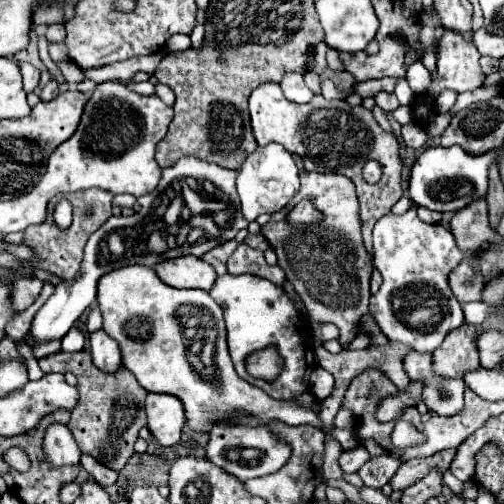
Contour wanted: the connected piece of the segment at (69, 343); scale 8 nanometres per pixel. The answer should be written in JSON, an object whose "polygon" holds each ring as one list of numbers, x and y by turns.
{"polygon":[[71,329,63,339,61,339,61,351,63,353,75,353,75,351,81,351,85,345,85,337,81,331,77,329]]}

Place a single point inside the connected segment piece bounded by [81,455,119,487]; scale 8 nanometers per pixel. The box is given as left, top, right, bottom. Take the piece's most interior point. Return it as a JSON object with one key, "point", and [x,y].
{"point":[96,471]}

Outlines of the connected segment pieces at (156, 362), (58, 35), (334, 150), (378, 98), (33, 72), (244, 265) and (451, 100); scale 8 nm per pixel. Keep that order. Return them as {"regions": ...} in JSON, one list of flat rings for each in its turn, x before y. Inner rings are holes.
{"regions":[[[129,265,115,269,101,277,99,281,99,293,97,293,97,303,103,313,103,329,109,333,119,343,121,355,123,355,123,365,135,375,141,387,145,387,151,393,171,393,179,397,185,405,185,415,187,423,193,431,199,433,209,433,211,427,235,409,243,409,251,417,259,417,263,421,279,419,287,425,315,425,321,427,319,417,307,409,301,407,295,401,277,401,265,391,249,385,243,381,231,363,229,351,227,351,227,331,225,331,225,321,223,321,223,309,213,301,213,297,203,291,203,289,173,289,165,285,161,279,157,279,155,271,151,267,143,265]],[[51,25,47,29,45,37,47,37,49,43,63,43,63,39,65,39,65,27,63,25]],[[277,83,259,85,249,97,249,113,251,113,251,127,253,135,259,145,279,143,289,153,297,153,305,161,305,171,317,173,341,173,349,177,357,187,359,197,359,217,361,217,361,233,371,257,371,229,377,219,387,215,391,207,403,195,401,189,401,159,399,159,399,143,393,133,385,133,371,111,365,107,349,107,343,99,325,101,321,95,313,97,311,103,299,105,285,99,281,87],[375,159,383,167,383,177,377,185,369,185,363,175,361,167,365,161]],[[377,93,375,95,375,103,383,109,383,111,395,111,397,107,399,107,399,101,397,101,397,97,393,95,393,93]],[[21,63,19,67,21,67,23,87,25,87,25,91,27,91,27,93,29,93,29,91,35,91,35,89,37,89,37,83,39,83,39,75,41,75,41,71,35,69,31,63]],[[241,243,233,255,227,261,229,265,229,273,231,275,241,275,241,273,251,273,251,275,259,275,265,277,269,281,273,281,275,285,283,285,285,283,285,273,281,271,279,265,267,265,265,257,259,249,251,249,245,243]],[[443,89,441,93,439,93,439,97,437,97,437,111,441,111,441,113,447,113,453,105,455,105,455,101,457,101,457,91,451,91,451,89]]]}

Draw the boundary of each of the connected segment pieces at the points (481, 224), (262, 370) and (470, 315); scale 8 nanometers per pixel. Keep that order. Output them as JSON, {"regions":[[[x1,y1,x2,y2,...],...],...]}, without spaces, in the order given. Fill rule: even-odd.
{"regions":[[[479,199,471,205,467,205,465,209,459,209,451,223,451,233,457,241,457,247,469,255,469,253,475,253,481,245,489,243,491,235,493,235,493,229,489,227,489,221,487,221,487,203,485,199]],[[263,349,261,353,249,355,245,367,253,377,273,381,273,377,281,373,281,357,277,357,277,349]],[[477,301,464,303,463,312,467,323,481,325,487,316,496,313,497,309,482,301]]]}

